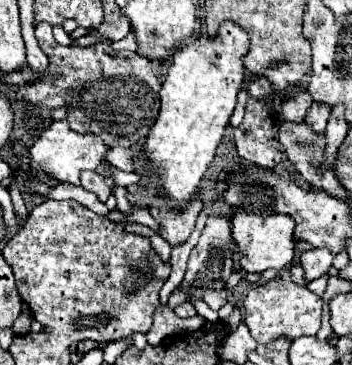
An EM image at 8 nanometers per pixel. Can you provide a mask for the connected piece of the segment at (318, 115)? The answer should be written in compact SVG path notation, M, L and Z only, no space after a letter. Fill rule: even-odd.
M314 102L312 108L308 110L304 122L310 124L310 128L314 128L314 132L324 132L326 122L328 122L328 116L330 116L330 106Z

